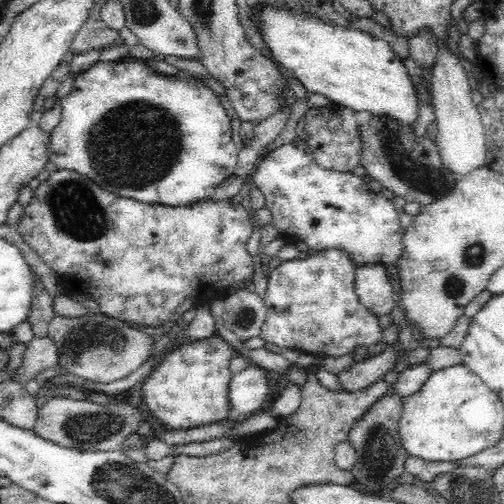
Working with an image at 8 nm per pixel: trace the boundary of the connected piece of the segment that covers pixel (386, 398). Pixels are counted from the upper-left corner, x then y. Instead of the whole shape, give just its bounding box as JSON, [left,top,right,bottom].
[348,391,408,492]

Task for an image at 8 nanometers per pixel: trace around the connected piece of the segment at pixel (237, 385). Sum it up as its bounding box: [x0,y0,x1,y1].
[228,363,270,423]

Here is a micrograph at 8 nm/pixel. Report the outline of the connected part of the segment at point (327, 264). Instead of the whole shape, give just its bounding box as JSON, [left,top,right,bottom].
[260,247,382,359]

